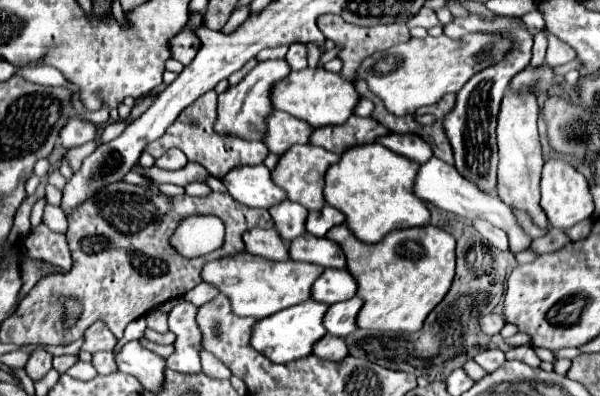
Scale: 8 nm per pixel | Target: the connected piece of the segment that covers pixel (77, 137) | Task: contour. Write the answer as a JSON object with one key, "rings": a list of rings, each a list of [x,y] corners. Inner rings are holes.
{"rings":[[[78,119],[68,121],[68,125],[60,131],[60,139],[62,139],[62,145],[66,149],[80,147],[80,145],[84,145],[88,141],[94,141],[96,137],[98,137],[96,125],[86,123],[86,121],[78,121]]]}

